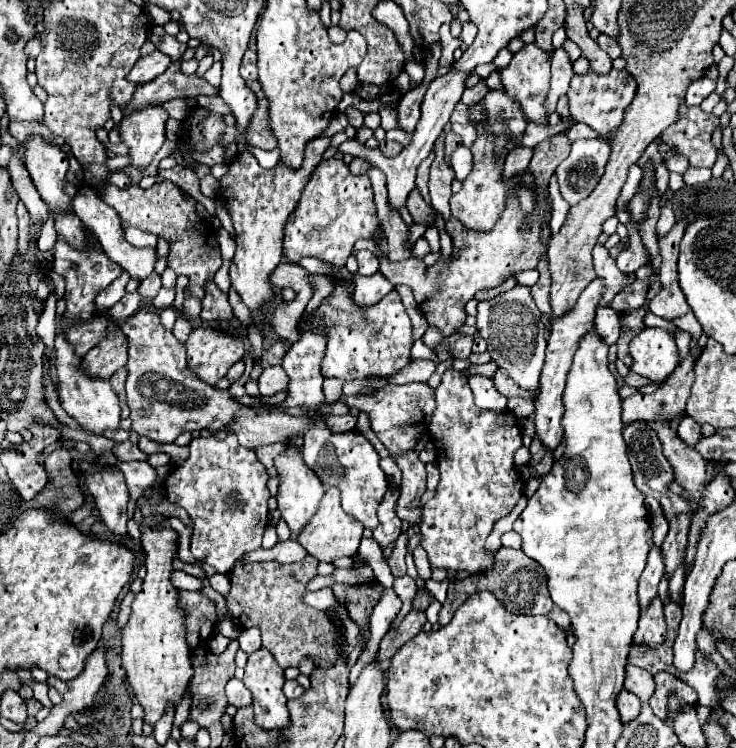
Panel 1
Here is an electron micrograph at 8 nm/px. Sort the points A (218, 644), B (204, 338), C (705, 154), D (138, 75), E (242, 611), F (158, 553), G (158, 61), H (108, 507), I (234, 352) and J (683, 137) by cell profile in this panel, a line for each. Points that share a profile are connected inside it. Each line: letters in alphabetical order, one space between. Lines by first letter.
A
B I
C J
D G
E
F
H

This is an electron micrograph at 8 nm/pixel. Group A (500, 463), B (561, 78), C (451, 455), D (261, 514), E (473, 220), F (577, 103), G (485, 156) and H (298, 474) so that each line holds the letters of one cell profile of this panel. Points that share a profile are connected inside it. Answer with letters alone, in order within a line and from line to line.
A C
B
D
E G
F
H

